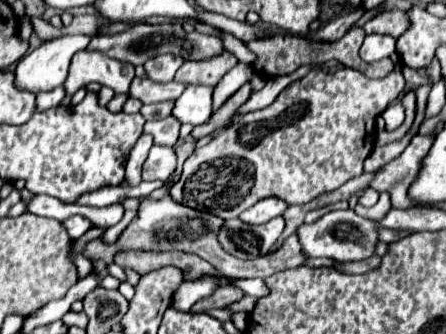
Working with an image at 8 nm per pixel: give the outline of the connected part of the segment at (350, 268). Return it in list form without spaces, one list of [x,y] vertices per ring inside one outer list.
[[[371,256],[359,262],[335,262],[335,270],[345,272],[345,274],[363,274],[375,266],[379,266],[379,256]]]

